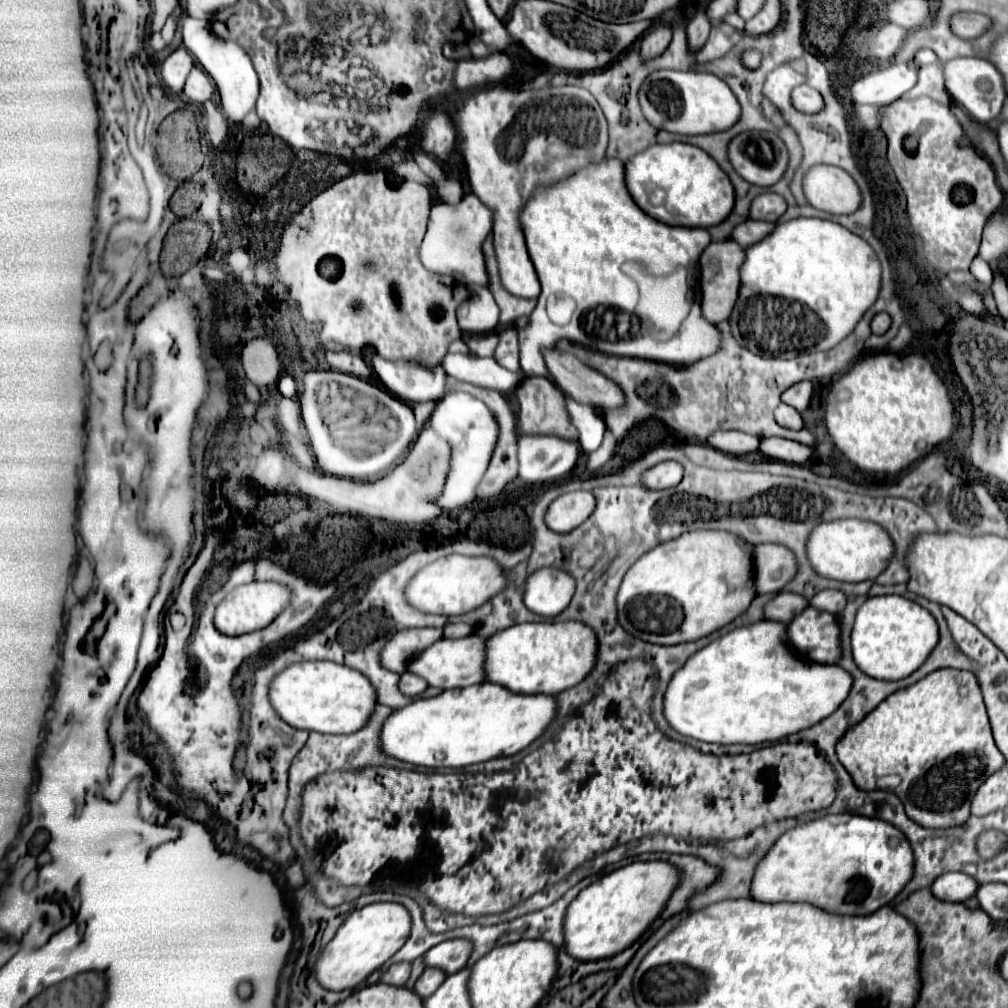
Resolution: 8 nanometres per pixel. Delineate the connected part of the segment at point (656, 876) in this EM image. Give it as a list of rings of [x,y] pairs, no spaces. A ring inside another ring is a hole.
[[[632,862],[618,868],[590,886],[570,902],[564,916],[564,948],[582,962],[610,958],[628,948],[662,912],[668,894],[676,888],[678,874],[668,862]]]

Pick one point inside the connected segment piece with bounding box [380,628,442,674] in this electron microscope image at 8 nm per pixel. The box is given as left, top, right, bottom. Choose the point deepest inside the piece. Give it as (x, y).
(398, 650)

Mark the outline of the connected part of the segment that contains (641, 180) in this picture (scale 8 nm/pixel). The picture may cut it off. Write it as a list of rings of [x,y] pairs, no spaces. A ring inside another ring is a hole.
[[[654,144],[626,162],[624,174],[626,188],[634,202],[648,216],[664,224],[710,228],[720,224],[734,206],[734,186],[730,178],[702,148],[692,144]]]

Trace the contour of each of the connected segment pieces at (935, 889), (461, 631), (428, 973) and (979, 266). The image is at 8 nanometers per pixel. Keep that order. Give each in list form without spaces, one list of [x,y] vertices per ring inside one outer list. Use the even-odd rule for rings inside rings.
[[[946,872],[942,876],[938,876],[932,886],[930,892],[938,898],[938,900],[950,900],[950,902],[964,902],[966,898],[974,896],[978,882],[972,880],[970,876],[966,876],[964,872]]]
[[[446,624],[444,626],[444,638],[464,638],[472,634],[472,628],[466,626],[466,624]]]
[[[424,970],[424,974],[416,980],[414,992],[420,998],[428,998],[444,982],[444,978],[446,978],[446,974],[440,974],[440,970]]]
[[[980,256],[974,258],[974,262],[972,262],[972,266],[970,266],[970,272],[974,274],[974,278],[976,278],[978,282],[982,282],[982,284],[986,284],[986,286],[990,286],[992,280],[994,280],[994,274],[992,274],[990,266],[988,266]]]

